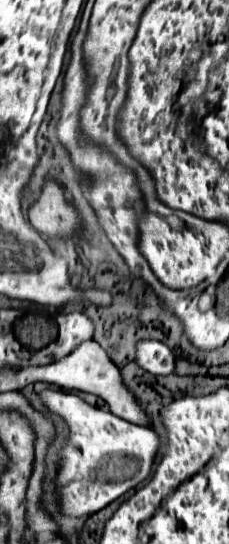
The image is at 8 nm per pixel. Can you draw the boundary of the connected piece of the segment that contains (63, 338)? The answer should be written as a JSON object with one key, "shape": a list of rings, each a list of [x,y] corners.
{"shape":[[[78,311],[56,313],[56,325],[58,325],[58,337],[48,345],[48,347],[54,347],[56,359],[68,355],[78,343],[92,339],[92,333],[94,333],[92,321]]]}

